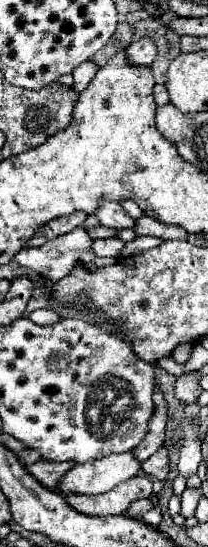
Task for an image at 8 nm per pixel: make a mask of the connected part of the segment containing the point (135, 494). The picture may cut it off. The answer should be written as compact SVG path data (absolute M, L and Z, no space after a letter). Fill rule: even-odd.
M135 475L107 493L99 495L79 495L79 493L69 493L65 495L65 501L75 509L85 515L95 515L95 517L105 517L105 515L121 515L129 507L131 501L145 499L151 495L151 479L147 475Z

